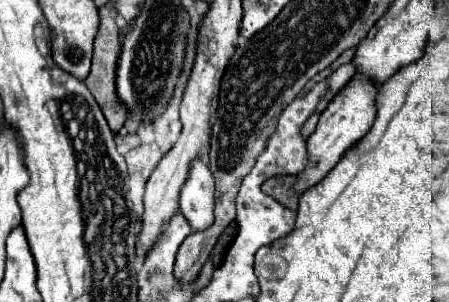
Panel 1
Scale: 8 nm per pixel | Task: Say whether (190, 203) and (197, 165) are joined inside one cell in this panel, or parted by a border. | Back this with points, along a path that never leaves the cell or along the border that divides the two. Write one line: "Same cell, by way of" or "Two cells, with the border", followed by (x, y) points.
Same cell, by way of (187, 203)

